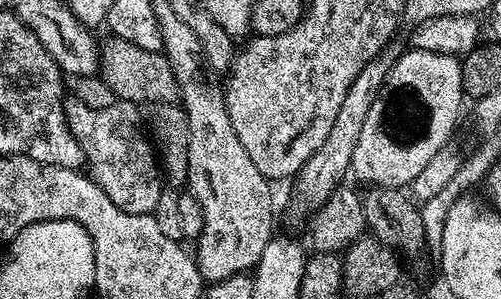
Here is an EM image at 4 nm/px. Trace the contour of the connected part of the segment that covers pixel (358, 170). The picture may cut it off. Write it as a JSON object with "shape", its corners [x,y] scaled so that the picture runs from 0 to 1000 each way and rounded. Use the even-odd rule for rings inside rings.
{"shape":[[[818,161],[786,214],[774,247],[743,368],[727,395],[727,435],[719,435],[719,475],[711,475],[711,515],[703,515],[699,559],[705,585],[725,602],[725,619],[758,629],[800,629],[824,619],[830,582],[870,528],[892,492],[898,452],[914,415],[914,385],[922,375],[926,318],[920,281],[922,204],[912,187],[862,181],[858,167]]]}

